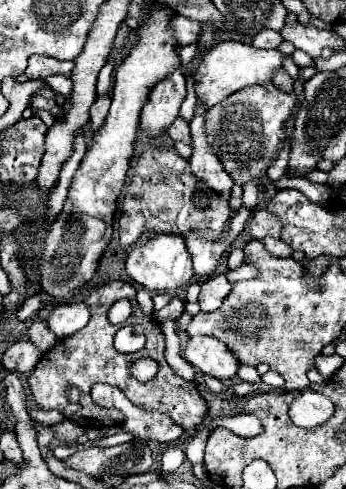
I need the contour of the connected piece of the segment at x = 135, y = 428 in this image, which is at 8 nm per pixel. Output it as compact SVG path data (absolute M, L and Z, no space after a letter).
M129 406L125 410L125 420L121 424L125 432L135 434L137 438L147 438L147 440L157 440L157 442L175 442L185 430L171 422L167 414L159 412L141 412L137 416L137 406Z

